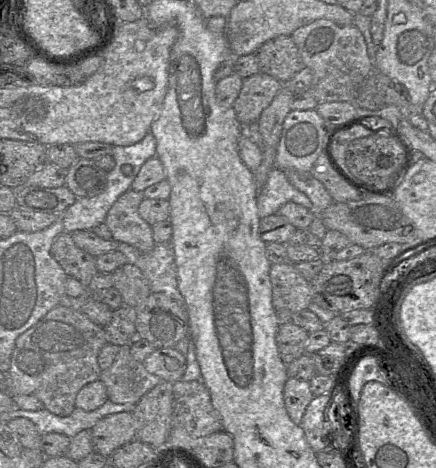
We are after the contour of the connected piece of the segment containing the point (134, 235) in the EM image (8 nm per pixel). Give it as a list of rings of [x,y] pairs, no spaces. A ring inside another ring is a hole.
[[[128,190],[112,205],[105,223],[112,233],[113,240],[127,243],[141,253],[149,253],[156,243],[152,226],[139,214],[139,205],[143,199],[143,192]]]

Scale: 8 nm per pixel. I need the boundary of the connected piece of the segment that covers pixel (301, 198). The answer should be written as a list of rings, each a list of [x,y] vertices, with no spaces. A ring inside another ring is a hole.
[[[279,168],[270,171],[266,183],[260,187],[257,196],[259,218],[276,214],[285,204],[293,202],[313,210],[310,199],[296,189]]]

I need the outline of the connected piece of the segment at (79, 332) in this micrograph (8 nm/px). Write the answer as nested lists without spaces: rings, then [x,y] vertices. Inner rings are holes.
[[[58,305],[16,339],[10,356],[6,392],[11,396],[35,396],[43,403],[44,408],[53,414],[68,416],[75,409],[75,398],[80,389],[87,383],[100,379],[102,370],[98,364],[98,354],[106,344],[104,327],[93,323],[79,310]]]

